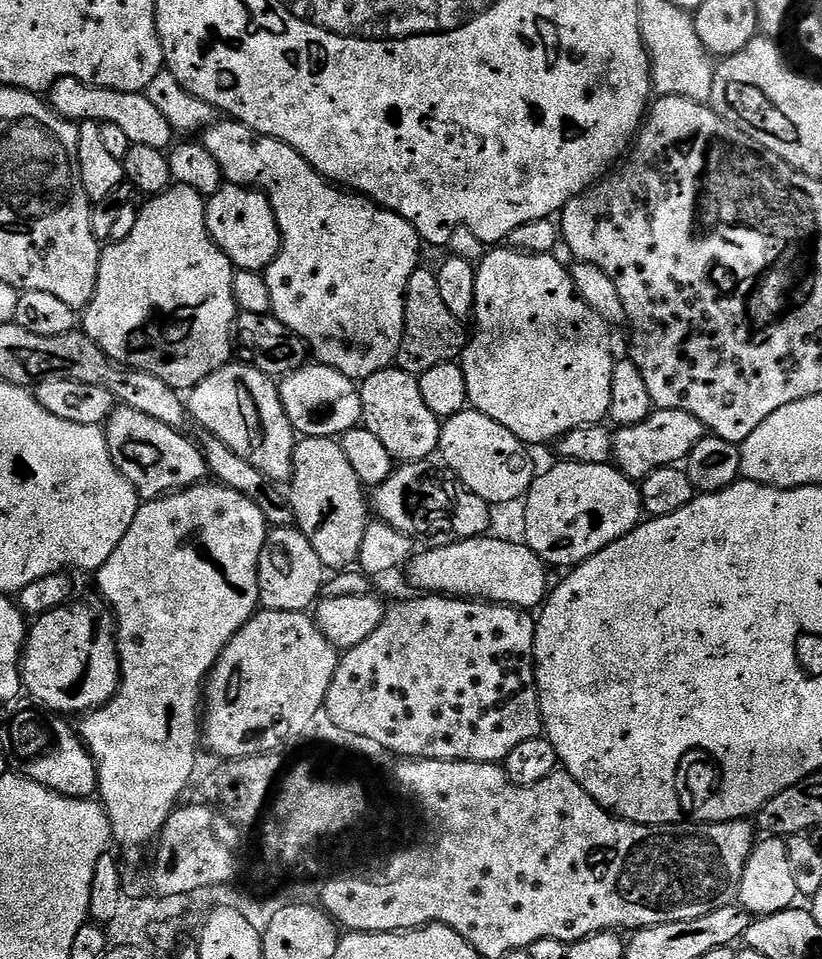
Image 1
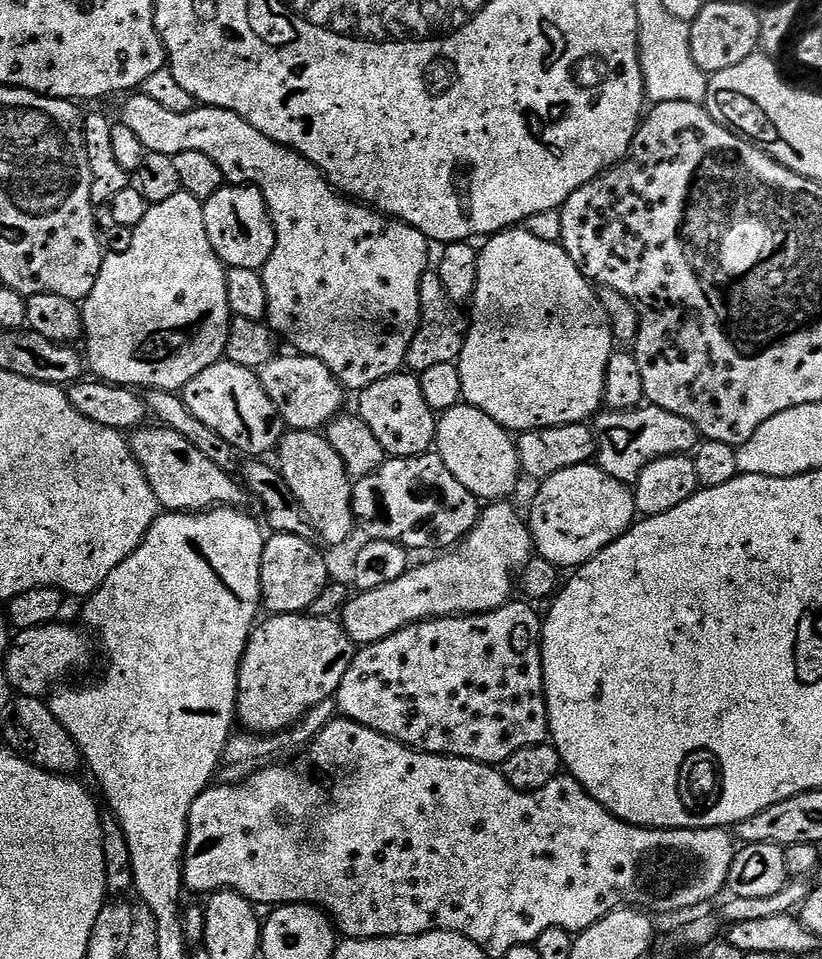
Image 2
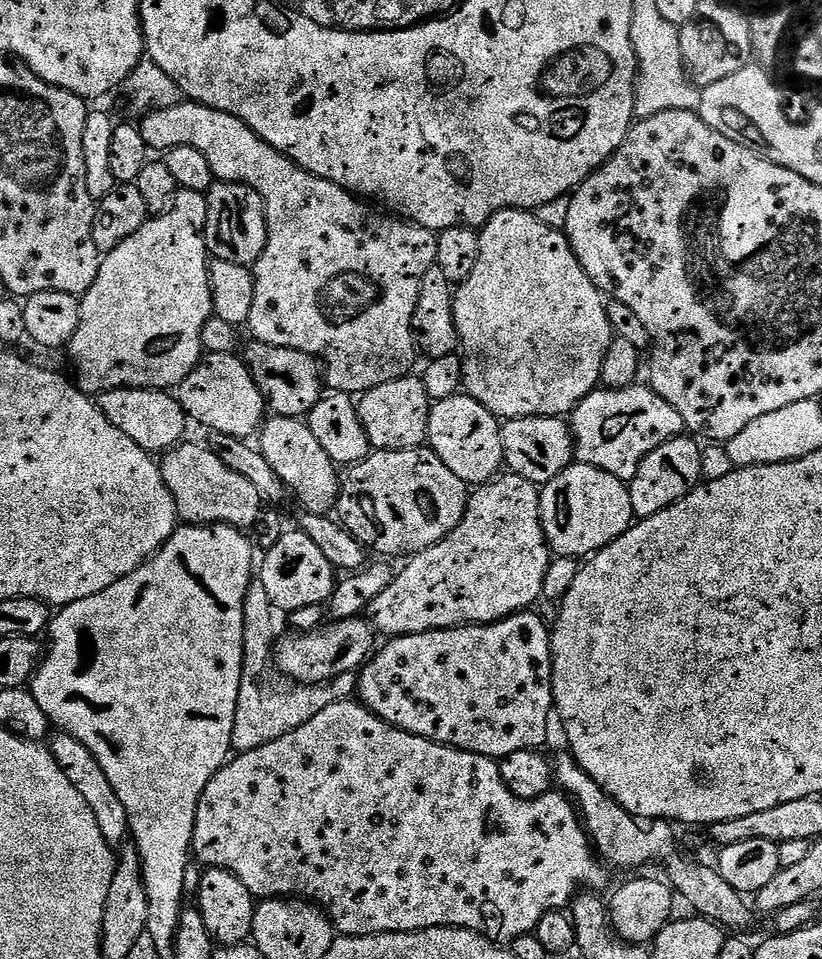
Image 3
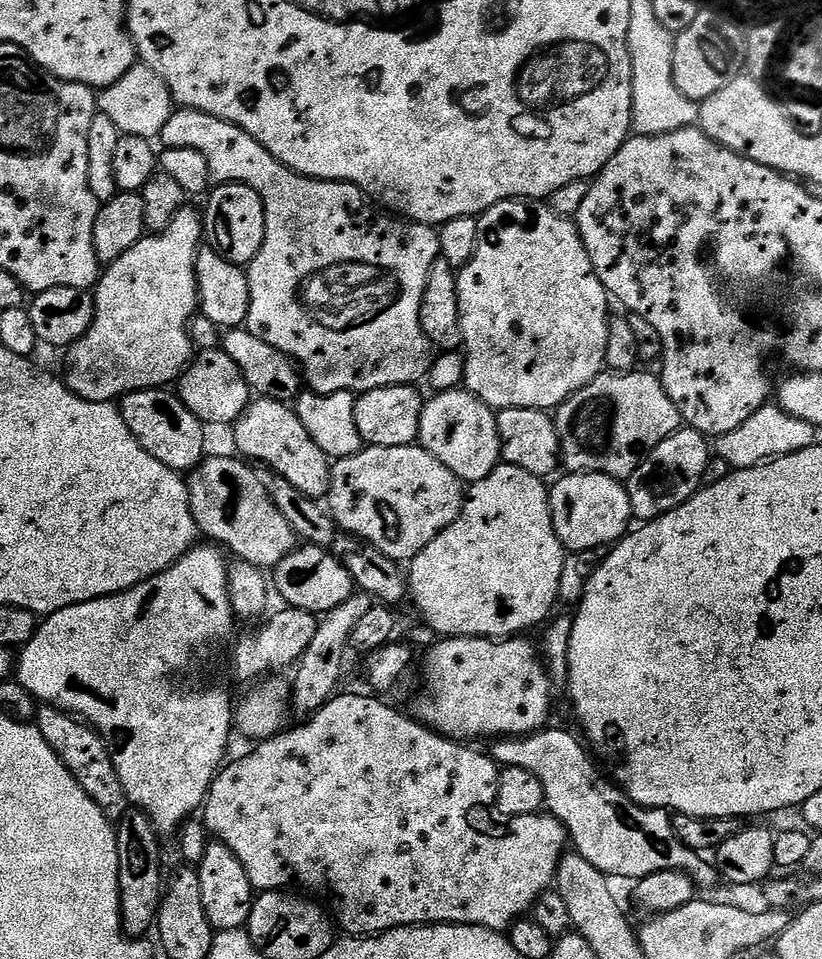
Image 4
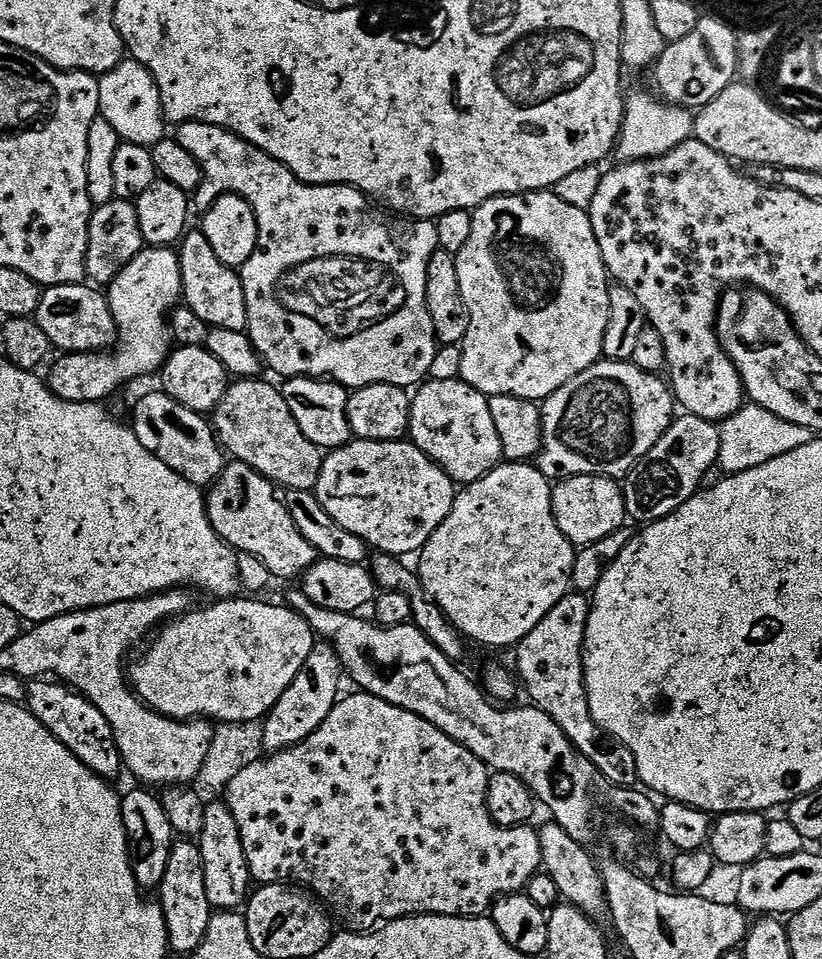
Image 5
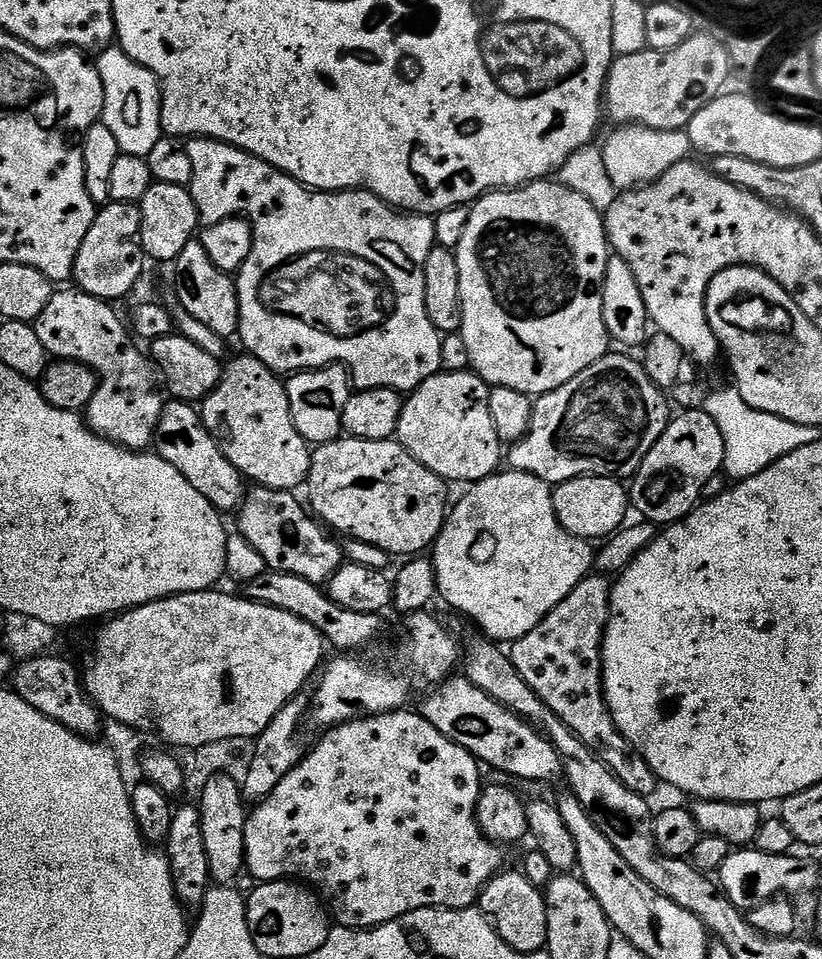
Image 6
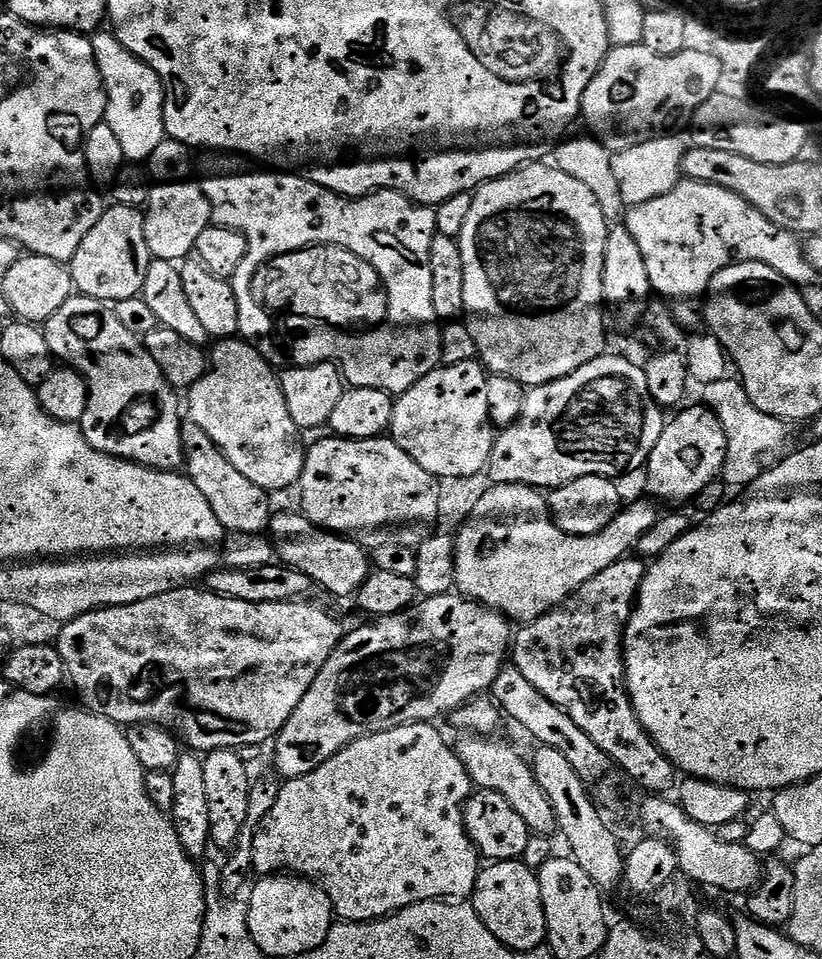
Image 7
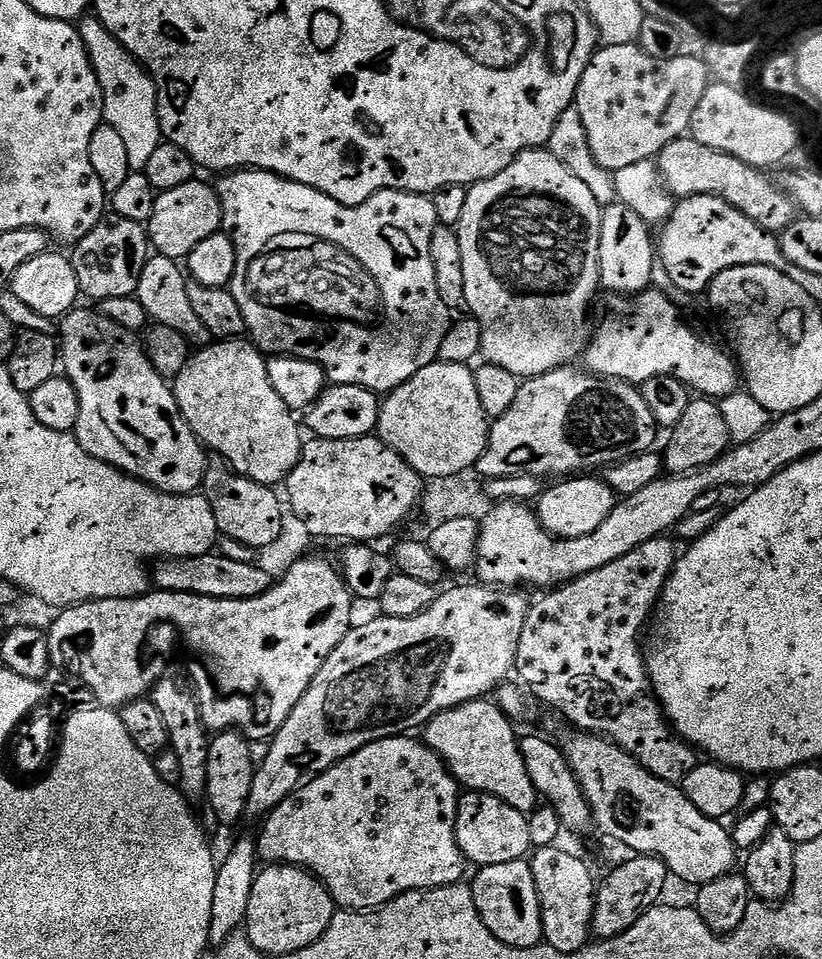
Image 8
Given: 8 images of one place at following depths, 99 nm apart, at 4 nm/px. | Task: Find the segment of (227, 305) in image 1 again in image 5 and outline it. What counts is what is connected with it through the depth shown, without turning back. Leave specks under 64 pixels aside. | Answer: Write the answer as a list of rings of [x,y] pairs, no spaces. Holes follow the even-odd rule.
[[[145,246],[134,258],[134,262],[130,262],[130,266],[126,266],[126,270],[122,270],[122,274],[118,274],[118,278],[107,285],[106,295],[116,323],[115,345],[111,350],[61,355],[61,360],[53,366],[52,373],[46,376],[48,387],[58,398],[79,404],[99,404],[107,401],[107,396],[114,395],[123,384],[128,384],[139,376],[148,376],[151,372],[159,373],[173,351],[170,313],[177,307],[182,296],[182,270],[179,255],[172,248]]]

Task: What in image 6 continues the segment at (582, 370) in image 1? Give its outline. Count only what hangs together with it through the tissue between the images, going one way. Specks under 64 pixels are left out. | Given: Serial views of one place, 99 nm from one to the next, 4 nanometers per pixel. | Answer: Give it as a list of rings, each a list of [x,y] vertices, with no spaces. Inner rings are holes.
[[[552,178],[487,193],[471,205],[471,210],[466,234],[454,250],[462,286],[462,326],[458,335],[470,350],[471,371],[492,388],[509,388],[539,398],[609,355],[610,337],[606,318],[602,318],[602,286],[610,245],[602,213],[582,194],[574,194],[574,190]]]

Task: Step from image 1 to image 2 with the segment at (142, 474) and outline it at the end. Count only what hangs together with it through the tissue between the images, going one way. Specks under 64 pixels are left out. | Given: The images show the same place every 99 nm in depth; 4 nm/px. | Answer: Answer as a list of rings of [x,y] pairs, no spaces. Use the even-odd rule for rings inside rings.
[[[163,426],[148,427],[135,429],[131,433],[130,443],[134,458],[138,466],[142,466],[161,509],[170,512],[203,512],[217,506],[240,508],[243,505],[246,489],[233,473],[210,462],[210,458],[198,451],[198,446],[190,446],[182,434]]]

